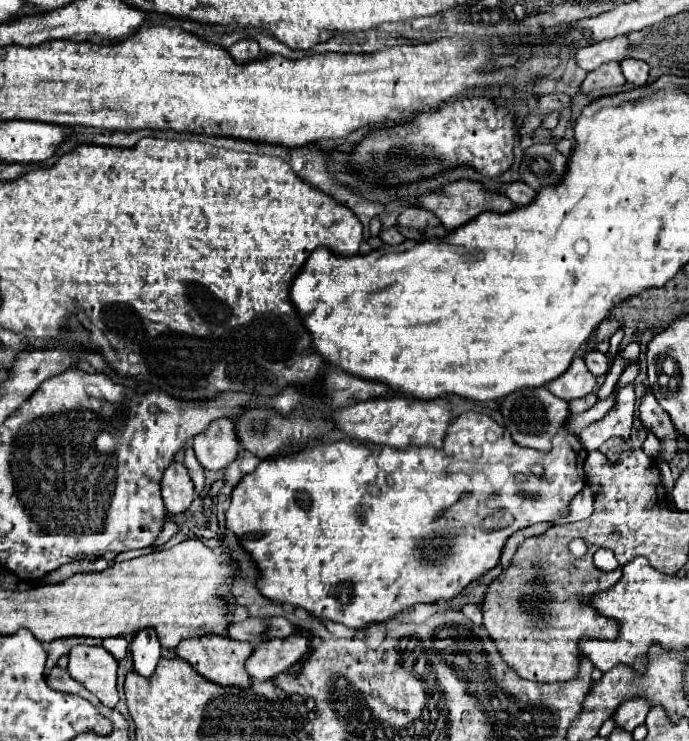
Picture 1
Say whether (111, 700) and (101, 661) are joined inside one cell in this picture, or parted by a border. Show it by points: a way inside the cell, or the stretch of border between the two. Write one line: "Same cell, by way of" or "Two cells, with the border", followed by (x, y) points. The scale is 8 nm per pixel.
Same cell, by way of (110, 672)

